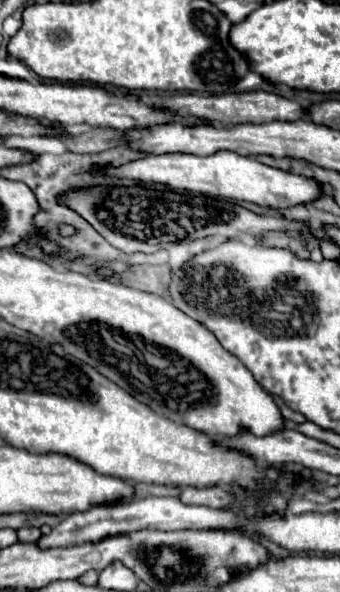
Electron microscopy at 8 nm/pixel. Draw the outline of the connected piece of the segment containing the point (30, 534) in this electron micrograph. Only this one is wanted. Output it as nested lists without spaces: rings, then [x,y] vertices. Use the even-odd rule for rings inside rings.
[[[20,528],[20,530],[16,530],[16,534],[18,534],[20,542],[28,542],[28,544],[36,544],[38,538],[42,536],[40,528]]]

